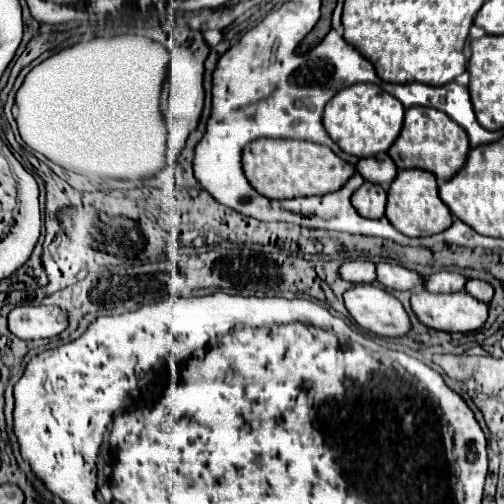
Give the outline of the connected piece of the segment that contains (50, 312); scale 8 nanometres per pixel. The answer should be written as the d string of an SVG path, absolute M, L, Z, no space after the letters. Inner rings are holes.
M20 305L8 313L8 329L20 339L44 339L68 327L68 313L54 305Z

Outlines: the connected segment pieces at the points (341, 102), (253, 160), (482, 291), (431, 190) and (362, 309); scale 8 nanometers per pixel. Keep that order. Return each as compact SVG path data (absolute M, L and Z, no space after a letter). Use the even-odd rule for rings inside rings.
M356 83L336 93L324 109L322 125L330 139L344 151L356 157L372 157L386 151L398 137L404 121L402 103L374 83Z
M256 139L248 143L242 151L242 171L250 185L268 199L326 195L338 191L354 175L354 167L328 147L296 139Z
M468 279L468 285L464 285L464 289L466 289L472 297L476 297L478 301L484 301L484 303L488 303L488 301L492 299L492 295L494 295L494 289L492 289L488 283L476 281L476 279Z
M404 169L396 175L388 189L388 203L386 203L386 219L404 235L408 237L426 237L440 233L452 225L450 209L440 201L436 177L424 169Z
M354 285L344 293L344 303L354 321L374 335L400 337L410 331L408 313L386 289Z

